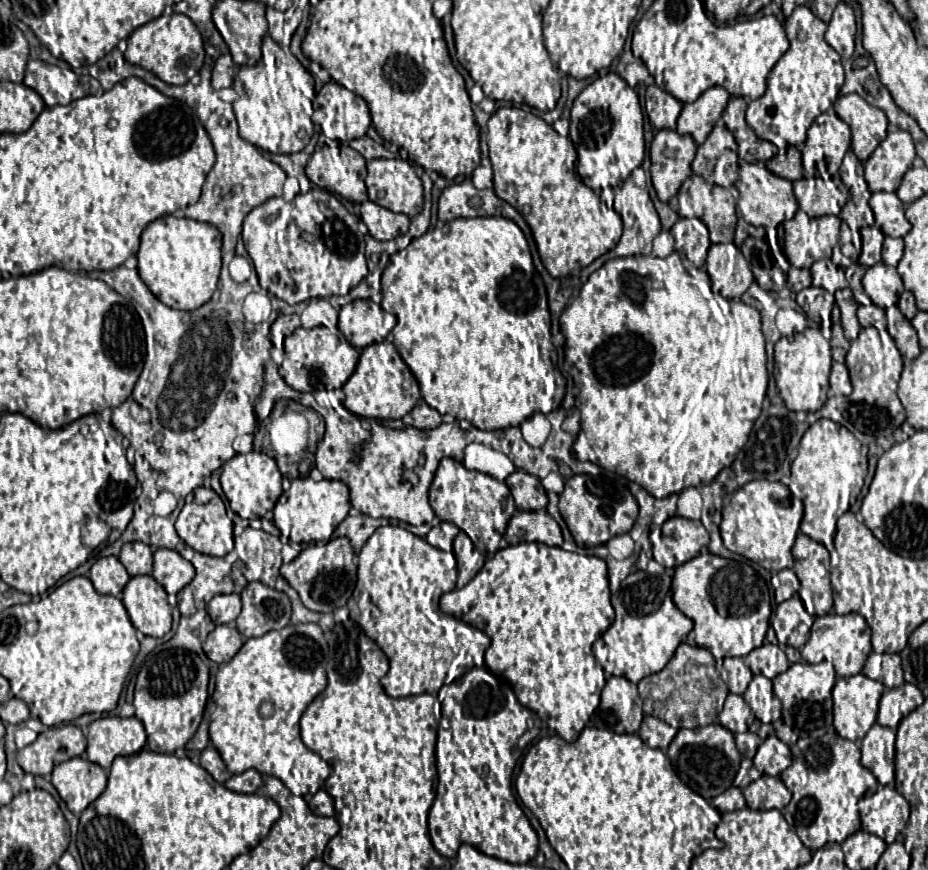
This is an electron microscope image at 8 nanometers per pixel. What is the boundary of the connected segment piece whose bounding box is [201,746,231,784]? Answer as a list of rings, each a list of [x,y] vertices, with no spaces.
[[[207,746],[207,748],[201,752],[201,766],[203,766],[217,782],[221,782],[221,784],[223,784],[225,780],[229,780],[229,776],[231,776],[231,772],[229,772],[227,766],[223,764],[219,752],[217,752],[213,746]]]

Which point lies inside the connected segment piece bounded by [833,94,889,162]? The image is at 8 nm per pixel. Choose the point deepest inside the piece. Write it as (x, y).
(868, 123)

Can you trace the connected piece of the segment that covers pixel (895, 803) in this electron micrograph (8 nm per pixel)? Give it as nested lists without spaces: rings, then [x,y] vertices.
[[[881,786],[873,796],[859,800],[859,814],[865,832],[891,844],[909,820],[909,804],[895,788]]]

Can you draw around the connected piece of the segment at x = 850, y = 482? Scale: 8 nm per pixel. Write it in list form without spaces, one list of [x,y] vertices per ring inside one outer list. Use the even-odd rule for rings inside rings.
[[[817,420],[801,438],[799,454],[791,464],[791,494],[802,499],[805,516],[801,520],[801,532],[833,552],[835,522],[856,501],[864,486],[868,472],[868,458],[861,452],[861,442],[833,420]]]

